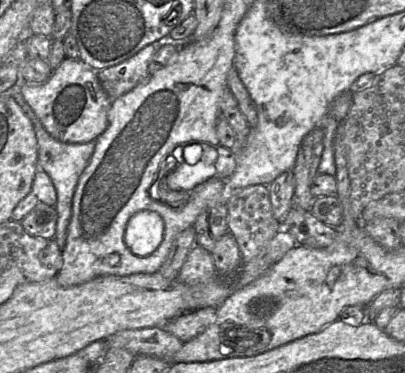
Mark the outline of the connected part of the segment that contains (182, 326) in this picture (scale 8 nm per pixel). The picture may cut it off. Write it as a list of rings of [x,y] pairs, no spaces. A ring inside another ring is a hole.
[[[205,307],[180,315],[163,327],[183,343],[189,342],[202,334],[217,320],[218,308]]]

